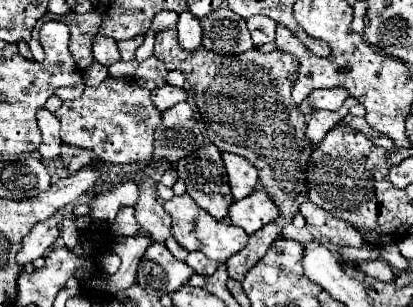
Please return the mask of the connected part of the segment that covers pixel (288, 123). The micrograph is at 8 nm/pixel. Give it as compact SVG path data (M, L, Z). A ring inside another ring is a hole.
M176 28L156 34L154 56L160 58L168 70L182 70L186 74L186 82L196 92L196 104L210 142L222 152L240 154L254 164L260 170L260 184L268 190L280 210L278 220L254 232L246 246L226 260L228 276L244 280L246 272L268 252L284 224L292 222L300 204L308 200L304 170L314 146L304 138L306 118L290 96L298 62L286 52L274 50L270 54L260 54L256 48L238 56L218 56L200 46L190 54L180 48Z

